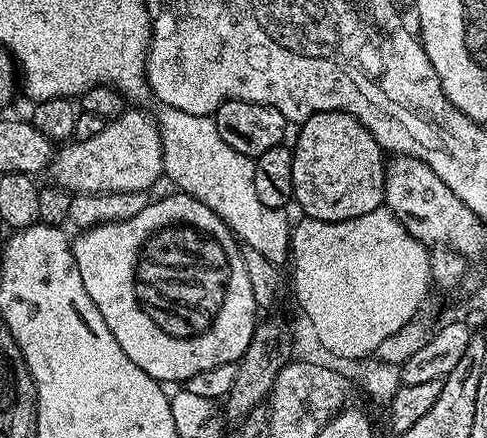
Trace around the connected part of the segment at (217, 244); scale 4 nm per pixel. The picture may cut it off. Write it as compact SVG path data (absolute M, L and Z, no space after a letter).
M173 193L174 195L166 195L163 199L155 198L144 209L140 209L140 213L136 213L136 217L128 217L121 219L115 223L101 223L98 227L91 227L83 230L79 239L73 240L72 246L74 249L74 256L76 257L76 265L80 269L80 281L84 281L84 289L88 289L88 297L92 297L92 305L96 305L96 309L100 309L100 317L104 317L104 325L108 325L108 329L112 329L112 337L116 337L116 341L120 341L120 349L124 349L124 353L128 353L128 357L132 357L132 361L136 361L136 365L140 365L140 369L144 369L144 373L148 373L148 377L157 379L163 385L171 385L170 383L178 383L174 385L182 385L185 379L194 379L197 375L202 375L205 371L214 371L217 367L226 367L237 364L241 359L243 353L248 349L248 345L254 336L254 328L256 326L256 308L254 305L254 298L252 297L252 285L248 282L248 269L244 269L244 261L242 260L242 252L240 250L239 240L236 238L233 231L226 226L224 220L217 215L212 209L208 209L208 205L204 205L199 199L194 199L190 195L183 195L181 193Z

